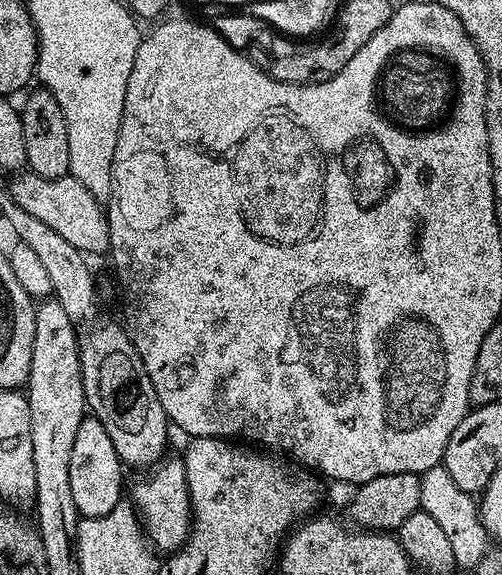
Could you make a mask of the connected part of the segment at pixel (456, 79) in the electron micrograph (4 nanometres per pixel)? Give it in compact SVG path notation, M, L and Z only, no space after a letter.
M391 48L377 71L373 96L381 108L391 110L401 120L403 136L420 139L436 135L446 131L458 115L459 101L463 99L459 68L450 57L430 48Z

